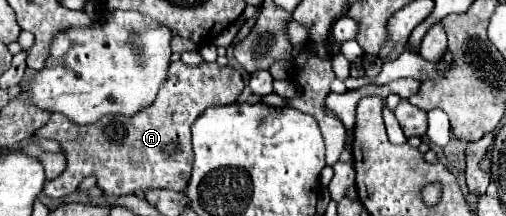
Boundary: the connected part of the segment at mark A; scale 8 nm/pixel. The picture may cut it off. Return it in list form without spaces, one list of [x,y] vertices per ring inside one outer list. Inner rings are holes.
[[[174,61],[154,103],[130,119],[124,115],[108,115],[90,127],[78,127],[64,115],[52,113],[46,127],[34,135],[56,139],[64,149],[68,167],[60,177],[44,183],[44,193],[54,199],[70,195],[78,189],[80,181],[92,173],[98,177],[98,187],[112,197],[128,193],[142,195],[146,189],[184,191],[194,159],[190,143],[192,123],[208,107],[234,103],[242,89],[242,75],[232,67],[220,67],[218,63],[188,67],[182,61]]]

